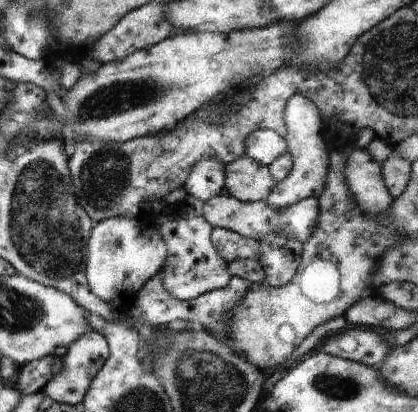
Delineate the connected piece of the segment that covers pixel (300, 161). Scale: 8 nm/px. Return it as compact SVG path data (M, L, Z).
M302 95L288 99L283 110L287 135L287 151L291 154L293 167L288 176L277 182L264 203L275 209L285 209L308 197L317 199L324 192L327 174L329 173L328 144L322 139L323 120L315 102Z

